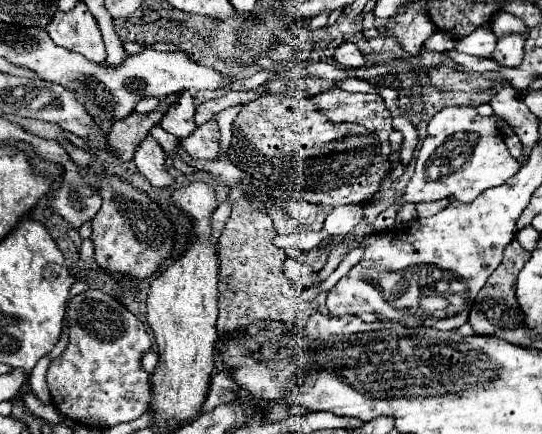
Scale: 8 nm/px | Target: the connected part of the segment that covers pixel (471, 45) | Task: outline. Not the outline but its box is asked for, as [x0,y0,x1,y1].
[457,26,495,58]

